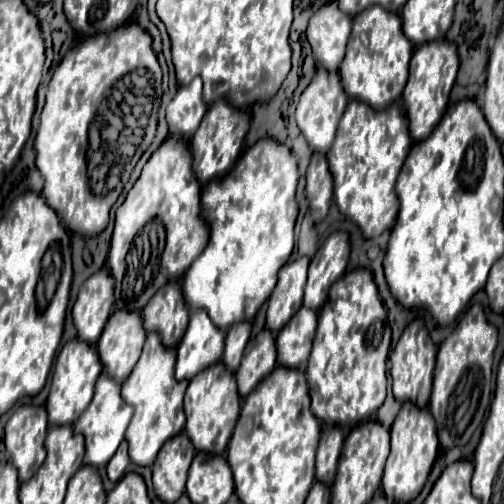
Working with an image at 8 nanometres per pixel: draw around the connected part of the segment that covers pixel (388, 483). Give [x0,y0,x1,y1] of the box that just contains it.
[381,402,439,502]

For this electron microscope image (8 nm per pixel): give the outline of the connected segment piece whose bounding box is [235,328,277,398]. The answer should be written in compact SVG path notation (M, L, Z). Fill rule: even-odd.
M267 328L257 334L247 344L247 352L243 354L243 364L239 366L239 372L235 374L237 384L239 384L239 396L245 398L249 396L257 384L273 372L277 366L277 348L275 348L275 338Z

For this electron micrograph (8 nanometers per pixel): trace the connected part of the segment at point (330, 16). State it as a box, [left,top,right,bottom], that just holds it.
[307,2,351,72]

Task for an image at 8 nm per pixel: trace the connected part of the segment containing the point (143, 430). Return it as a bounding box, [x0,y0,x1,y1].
[121,332,187,466]

